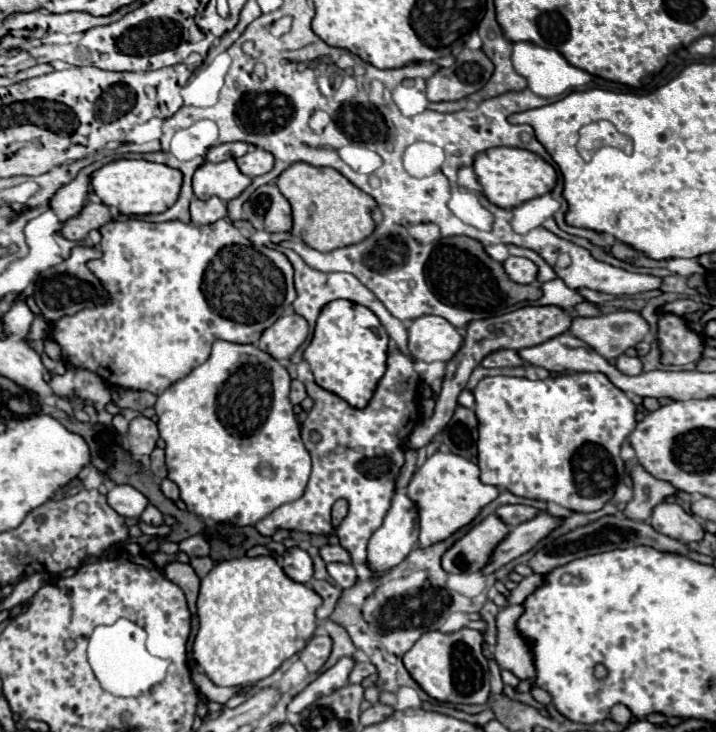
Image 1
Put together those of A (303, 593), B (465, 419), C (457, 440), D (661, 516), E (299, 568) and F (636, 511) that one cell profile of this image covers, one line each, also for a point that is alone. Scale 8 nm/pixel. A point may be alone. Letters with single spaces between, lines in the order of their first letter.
A
B C
D
E
F

